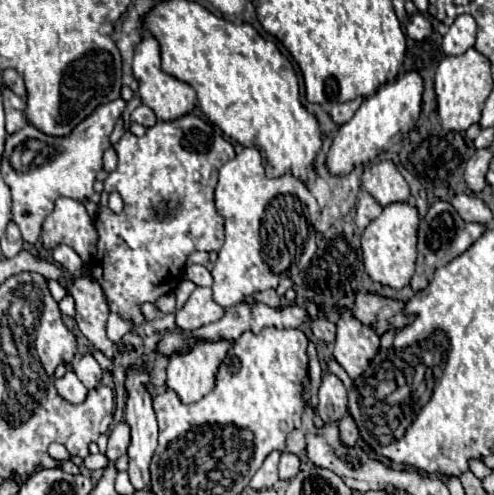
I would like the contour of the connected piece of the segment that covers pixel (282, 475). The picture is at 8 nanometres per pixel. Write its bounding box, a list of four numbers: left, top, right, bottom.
[279,453,299,479]

